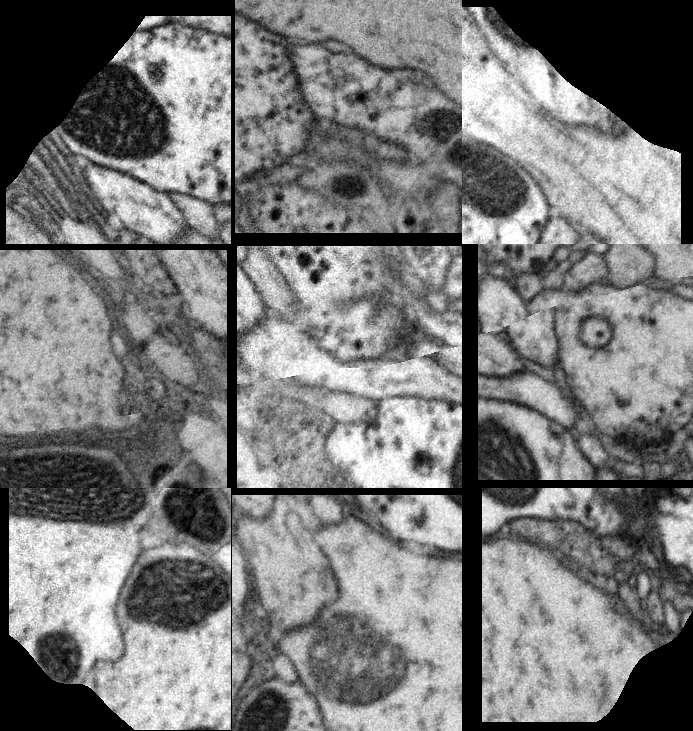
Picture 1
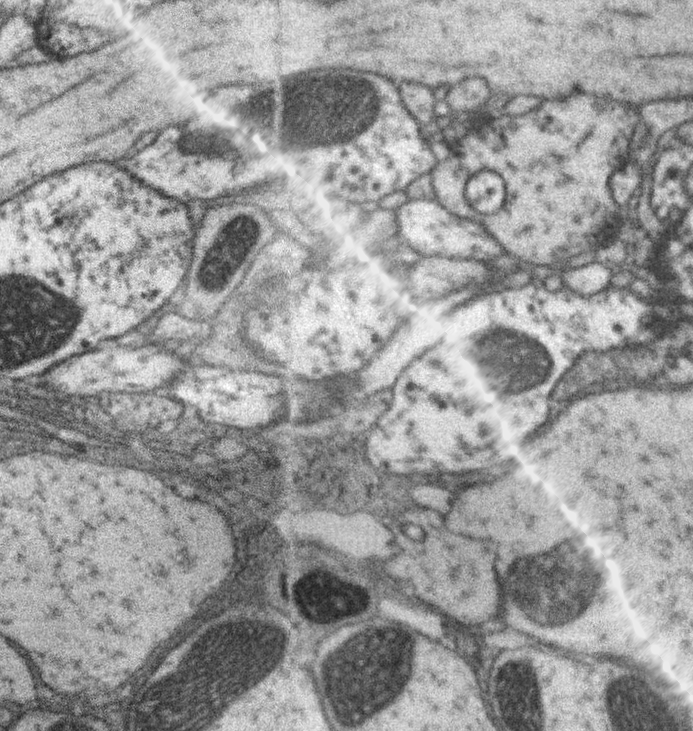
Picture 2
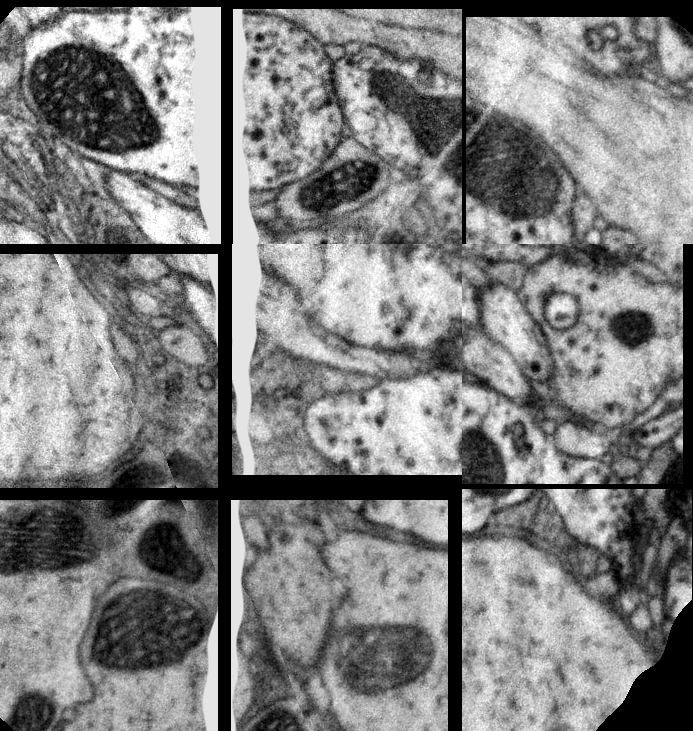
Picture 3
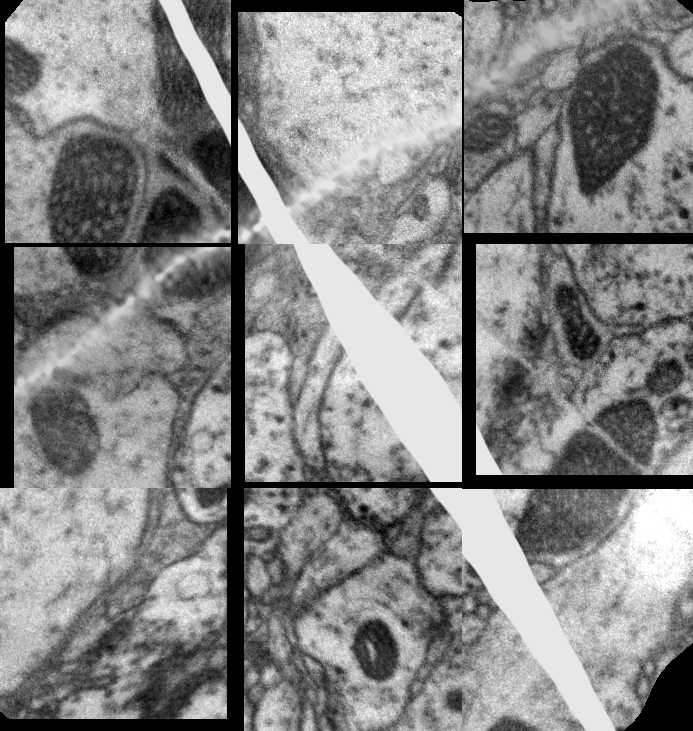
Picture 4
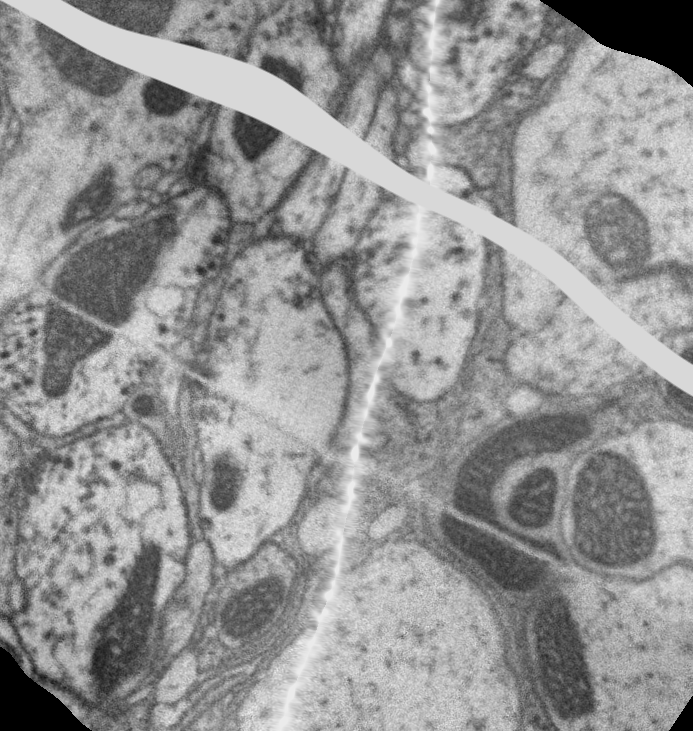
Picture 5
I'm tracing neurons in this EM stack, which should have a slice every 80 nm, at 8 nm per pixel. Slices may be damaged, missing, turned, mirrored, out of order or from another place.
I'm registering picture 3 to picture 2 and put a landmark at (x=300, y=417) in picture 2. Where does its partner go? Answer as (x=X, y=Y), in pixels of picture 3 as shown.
(x=284, y=340)

